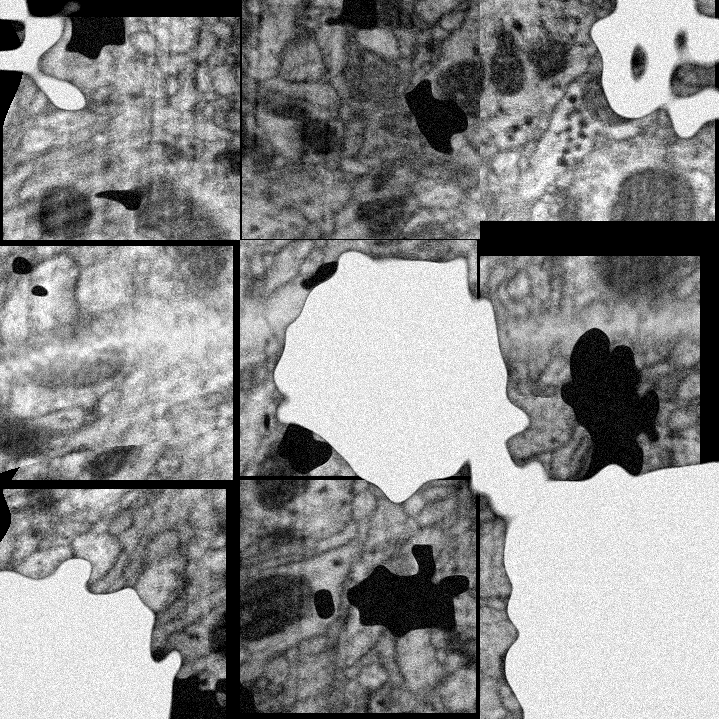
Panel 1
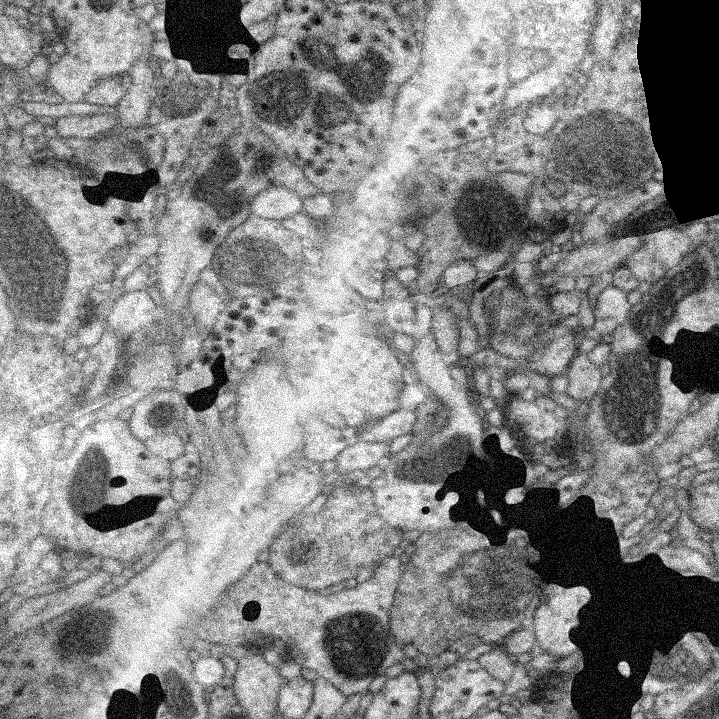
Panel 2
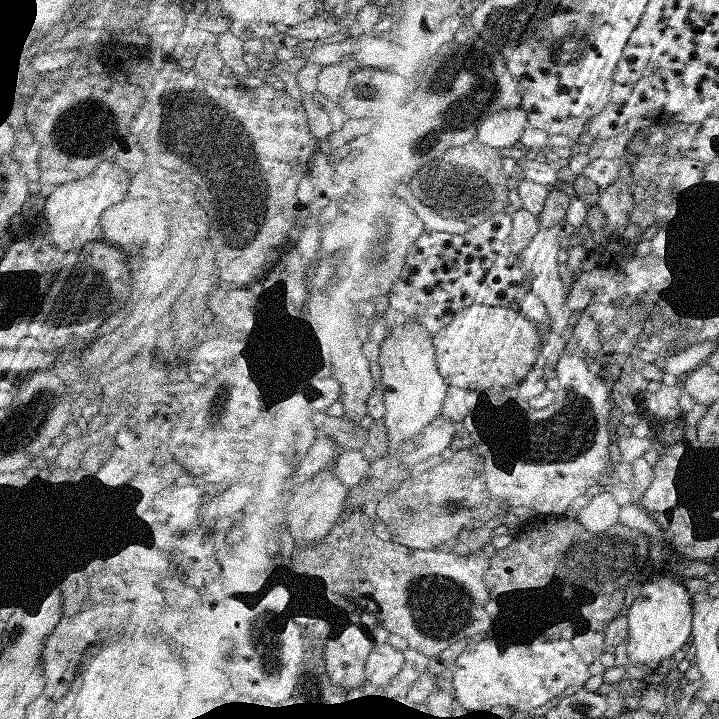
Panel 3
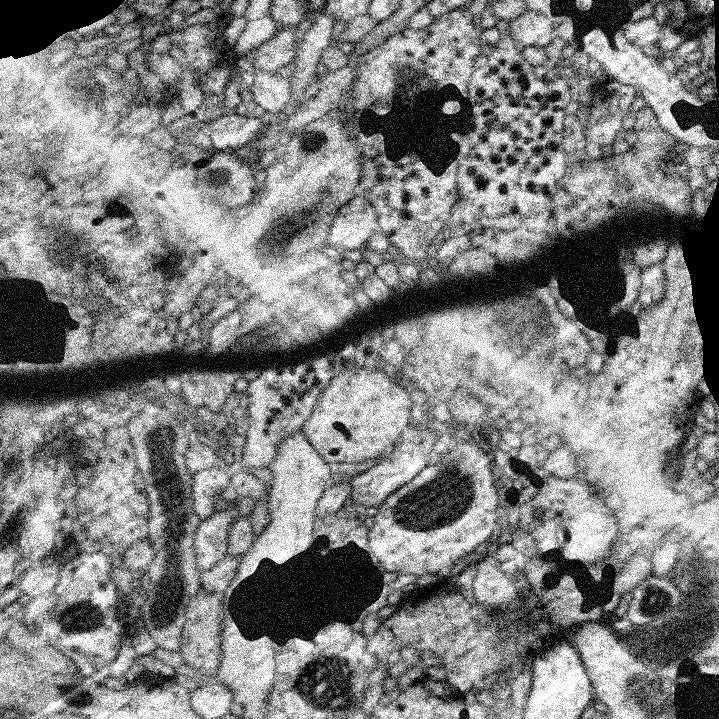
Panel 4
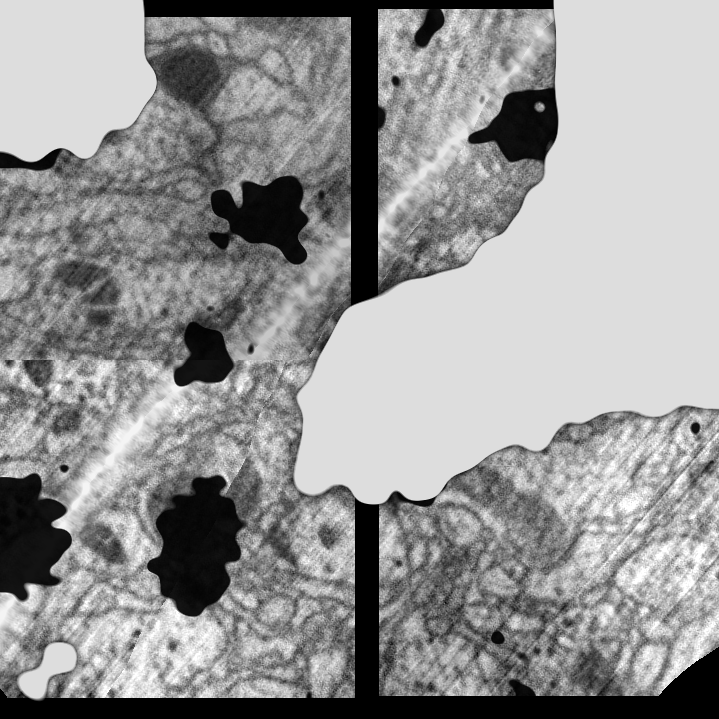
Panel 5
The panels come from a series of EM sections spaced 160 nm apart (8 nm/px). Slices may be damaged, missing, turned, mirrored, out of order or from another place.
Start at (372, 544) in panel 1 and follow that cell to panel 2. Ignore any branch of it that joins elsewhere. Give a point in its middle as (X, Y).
(221, 195)

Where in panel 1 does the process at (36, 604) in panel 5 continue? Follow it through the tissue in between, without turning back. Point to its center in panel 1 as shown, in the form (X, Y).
(460, 692)

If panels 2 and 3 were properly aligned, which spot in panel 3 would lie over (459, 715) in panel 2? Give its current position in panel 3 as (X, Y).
(543, 693)

